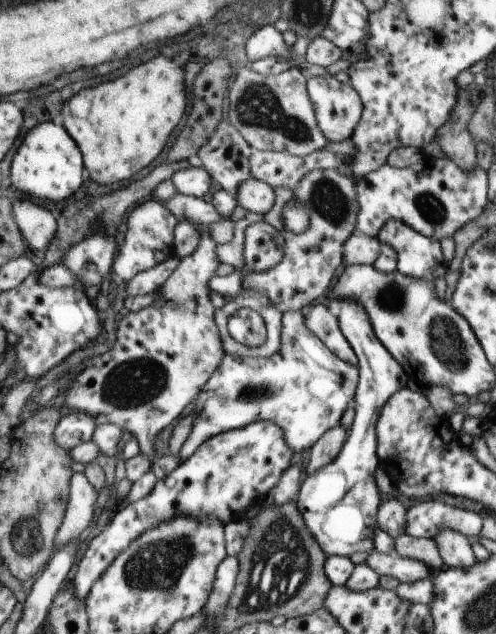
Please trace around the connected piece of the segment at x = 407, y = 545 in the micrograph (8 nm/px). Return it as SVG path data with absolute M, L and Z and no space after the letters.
M403 533L394 539L394 547L397 555L419 560L429 568L429 571L444 568L433 539L411 538L408 534Z

